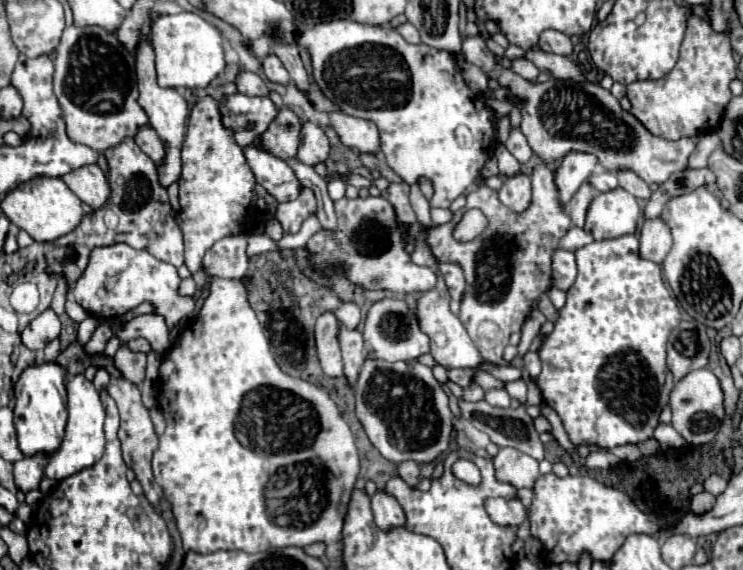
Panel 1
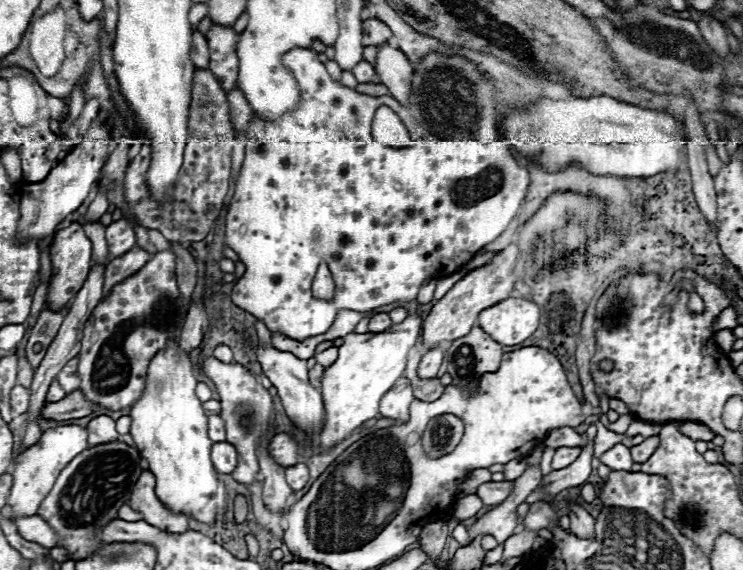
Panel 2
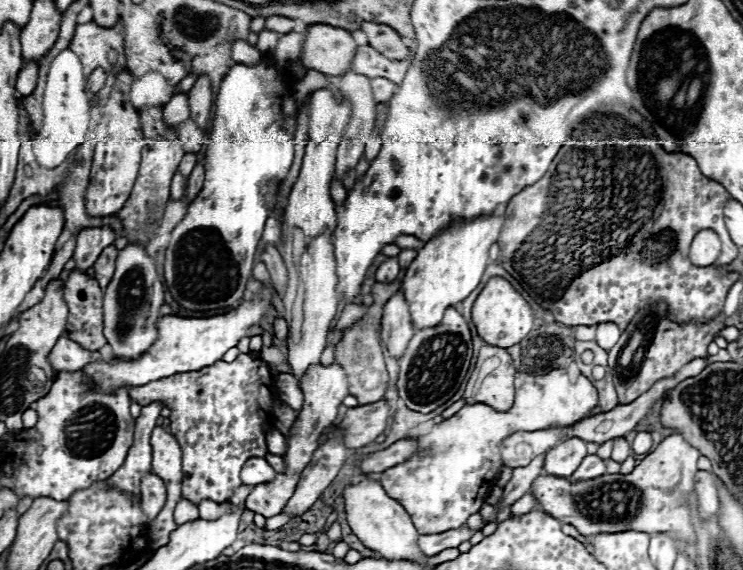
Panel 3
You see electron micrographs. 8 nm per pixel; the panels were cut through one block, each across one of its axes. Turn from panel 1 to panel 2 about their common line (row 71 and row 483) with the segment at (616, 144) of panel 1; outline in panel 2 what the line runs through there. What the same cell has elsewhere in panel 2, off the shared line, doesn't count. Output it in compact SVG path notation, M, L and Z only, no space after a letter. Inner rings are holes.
M484 482L478 486L476 496L484 504L502 504L512 490L512 482Z

